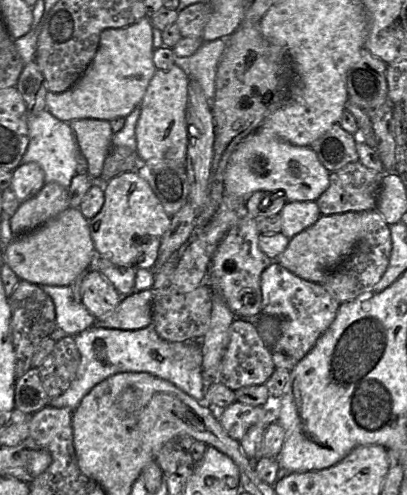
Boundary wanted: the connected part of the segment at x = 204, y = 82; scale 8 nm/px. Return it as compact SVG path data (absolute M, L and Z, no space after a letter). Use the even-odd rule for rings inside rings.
M225 39L204 41L193 55L185 58L176 57L176 64L190 79L200 84L210 103L214 99L216 69L224 49Z

